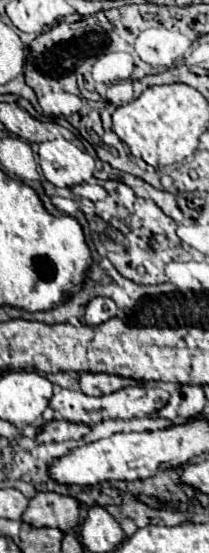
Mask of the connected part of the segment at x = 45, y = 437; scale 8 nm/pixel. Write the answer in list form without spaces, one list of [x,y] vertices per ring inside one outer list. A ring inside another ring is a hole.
[[[57,419],[43,425],[43,431],[37,435],[37,443],[53,443],[53,441],[67,441],[67,439],[79,441],[85,433],[89,433],[87,425],[83,423],[77,425],[77,423]]]

